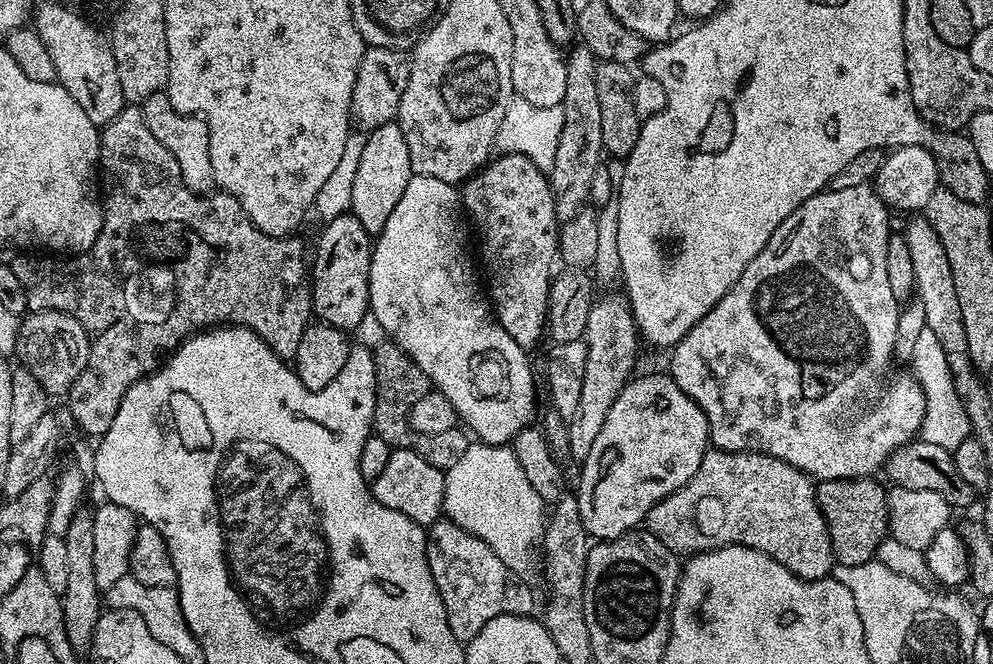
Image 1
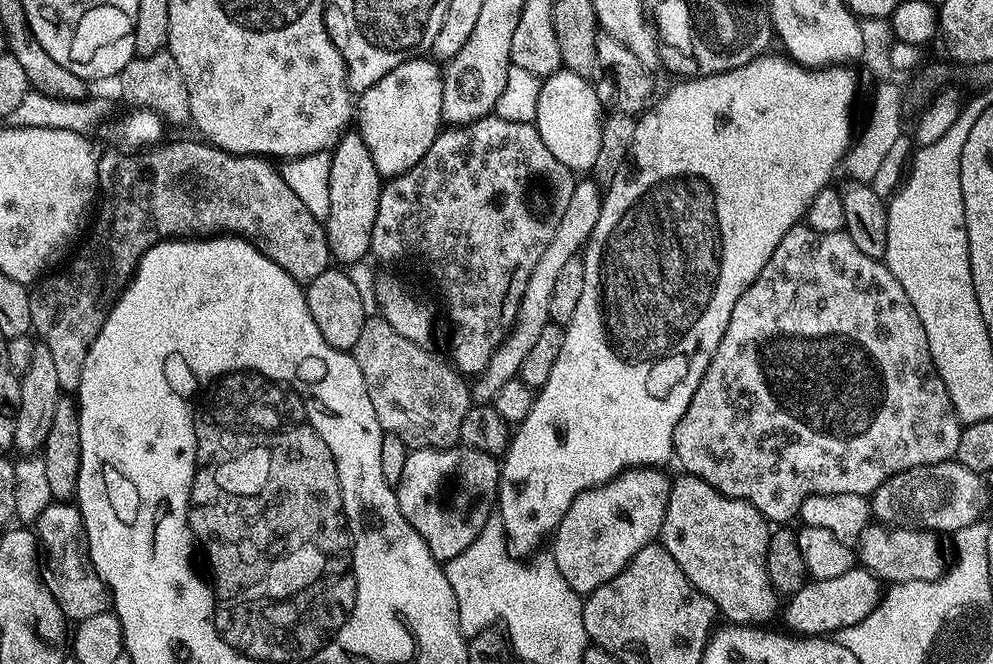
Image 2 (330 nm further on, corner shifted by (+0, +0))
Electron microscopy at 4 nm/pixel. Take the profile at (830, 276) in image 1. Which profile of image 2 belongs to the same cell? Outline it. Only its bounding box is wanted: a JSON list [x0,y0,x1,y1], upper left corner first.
[672,223,962,526]

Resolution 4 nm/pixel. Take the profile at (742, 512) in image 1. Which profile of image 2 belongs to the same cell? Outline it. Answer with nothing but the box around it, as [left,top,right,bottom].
[658,474,778,626]

